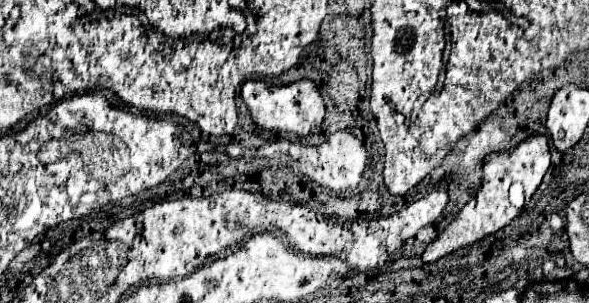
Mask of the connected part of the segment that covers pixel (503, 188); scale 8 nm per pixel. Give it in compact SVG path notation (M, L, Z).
M531 135L527 139L523 139L517 147L503 151L503 153L491 153L485 157L483 163L483 175L481 175L481 187L477 191L477 195L473 199L469 199L469 203L457 213L457 217L437 235L435 241L431 241L427 245L427 249L423 251L423 261L425 263L433 263L453 251L457 251L463 245L475 243L487 235L493 235L495 231L503 229L505 225L509 225L519 213L521 209L513 207L507 197L509 185L513 181L521 181L525 185L527 191L527 201L531 199L531 195L535 193L535 189L539 187L543 175L547 173L551 161L549 161L549 143L545 135Z

